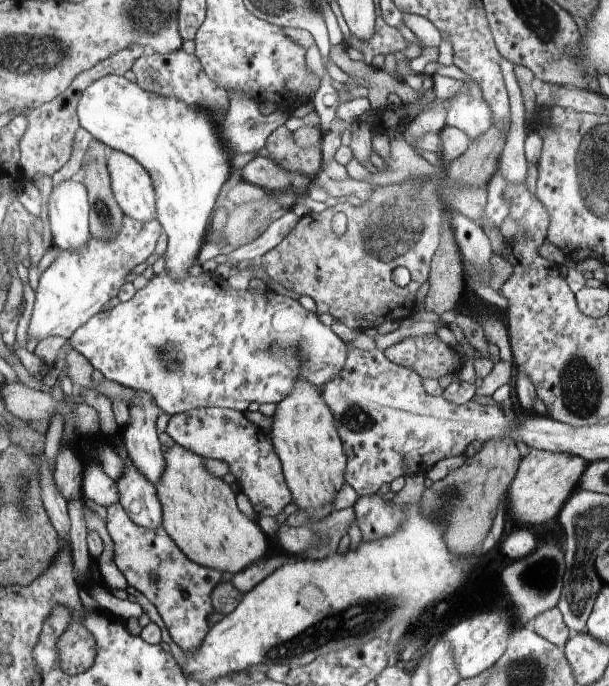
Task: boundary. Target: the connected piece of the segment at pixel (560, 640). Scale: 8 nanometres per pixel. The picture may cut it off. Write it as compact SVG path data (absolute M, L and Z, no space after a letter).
M558 606L537 616L533 621L533 629L561 649L565 648L573 635L569 626L565 624L563 612L559 610Z

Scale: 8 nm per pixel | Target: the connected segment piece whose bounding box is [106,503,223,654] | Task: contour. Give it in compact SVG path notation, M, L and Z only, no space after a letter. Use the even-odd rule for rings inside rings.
M121 503L108 508L106 518L106 526L115 542L115 562L128 584L157 608L172 640L184 653L201 648L212 627L209 616L216 612L211 595L222 583L223 571L191 560L164 528L149 530L139 526Z

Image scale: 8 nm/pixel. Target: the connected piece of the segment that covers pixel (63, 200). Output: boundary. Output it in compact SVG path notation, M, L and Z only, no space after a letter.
M77 176L64 179L50 197L48 220L53 246L79 250L89 242L89 192Z

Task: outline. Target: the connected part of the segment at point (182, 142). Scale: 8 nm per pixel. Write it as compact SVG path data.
M109 74L89 83L77 102L77 118L81 127L90 133L94 140L103 142L110 150L121 150L134 156L150 171L155 192L158 194L158 219L168 235L164 253L167 264L165 273L175 282L185 282L191 276L189 268L199 262L201 248L208 237L208 222L213 211L215 212L215 202L231 174L229 162L232 155L223 143L220 124L201 108L189 106L175 96L163 96L143 90L136 82L130 82L125 76L117 74Z

